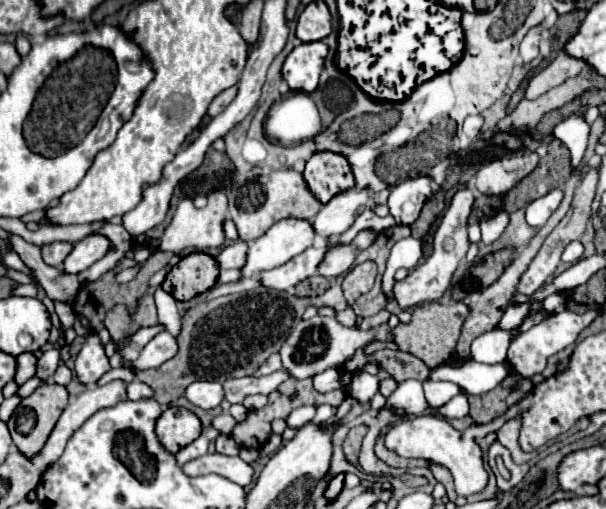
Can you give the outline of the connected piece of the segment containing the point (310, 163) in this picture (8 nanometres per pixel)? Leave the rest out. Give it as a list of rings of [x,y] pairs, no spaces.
[[[330,151],[314,153],[306,161],[304,179],[320,203],[328,203],[334,195],[354,187],[354,177],[348,161],[342,155]]]

